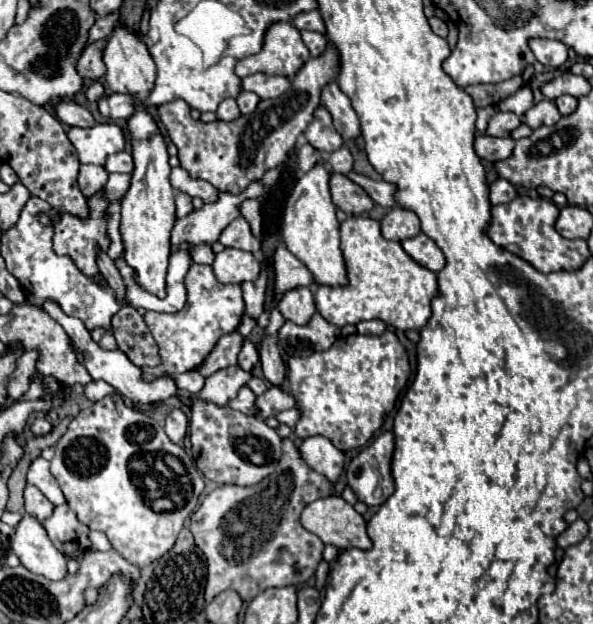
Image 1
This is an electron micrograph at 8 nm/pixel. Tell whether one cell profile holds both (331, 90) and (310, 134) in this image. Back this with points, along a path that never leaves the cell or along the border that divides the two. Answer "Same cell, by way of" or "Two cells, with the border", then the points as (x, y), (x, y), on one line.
Two cells, with the border (321, 103), (331, 113), (335, 130), (341, 134), (345, 144)

